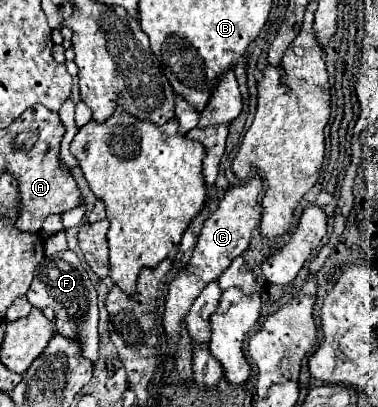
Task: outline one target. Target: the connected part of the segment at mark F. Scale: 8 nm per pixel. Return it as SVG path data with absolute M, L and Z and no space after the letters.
M72 250L58 252L40 262L26 298L36 308L50 306L56 316L56 332L72 338L74 342L82 342L80 352L84 358L92 364L98 362L98 294L88 278L86 266Z

